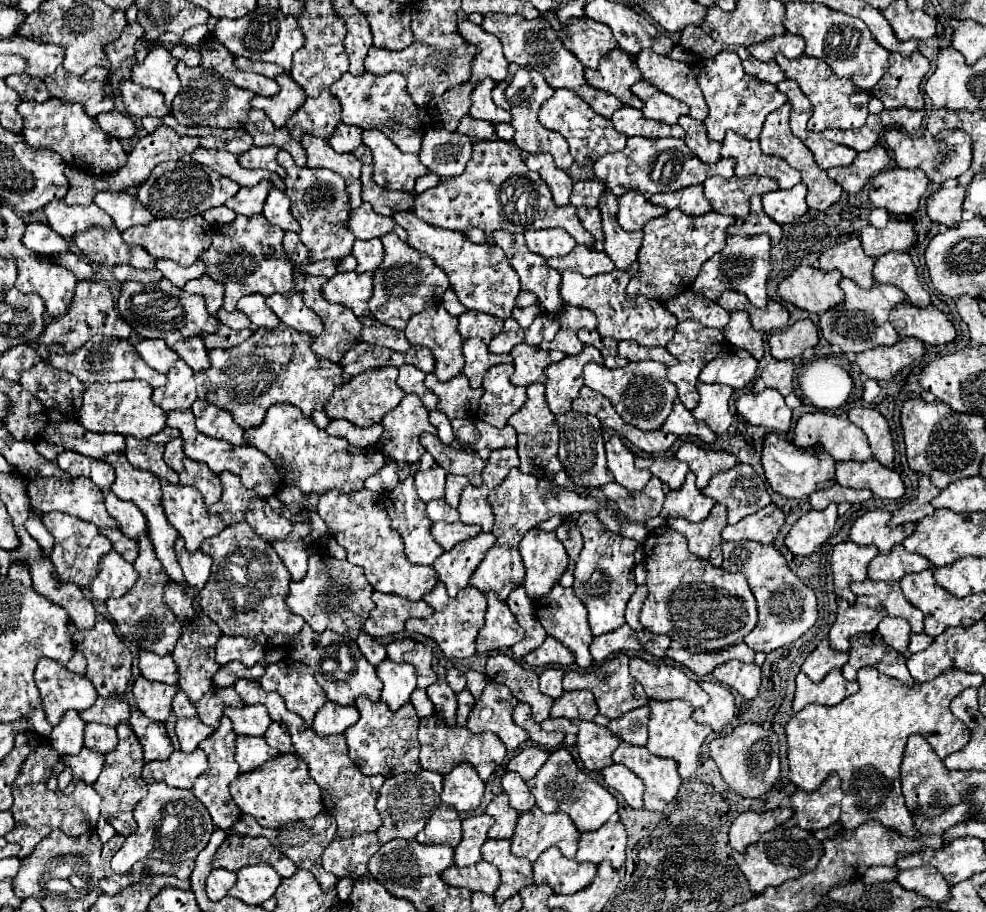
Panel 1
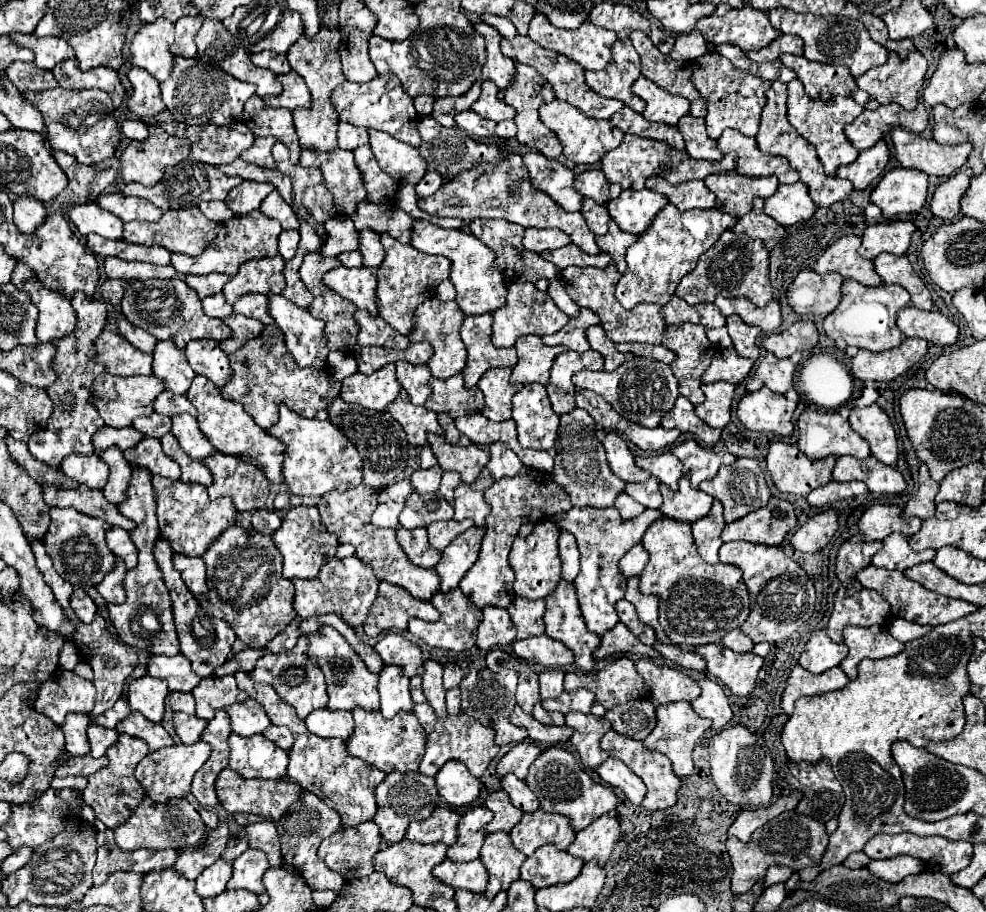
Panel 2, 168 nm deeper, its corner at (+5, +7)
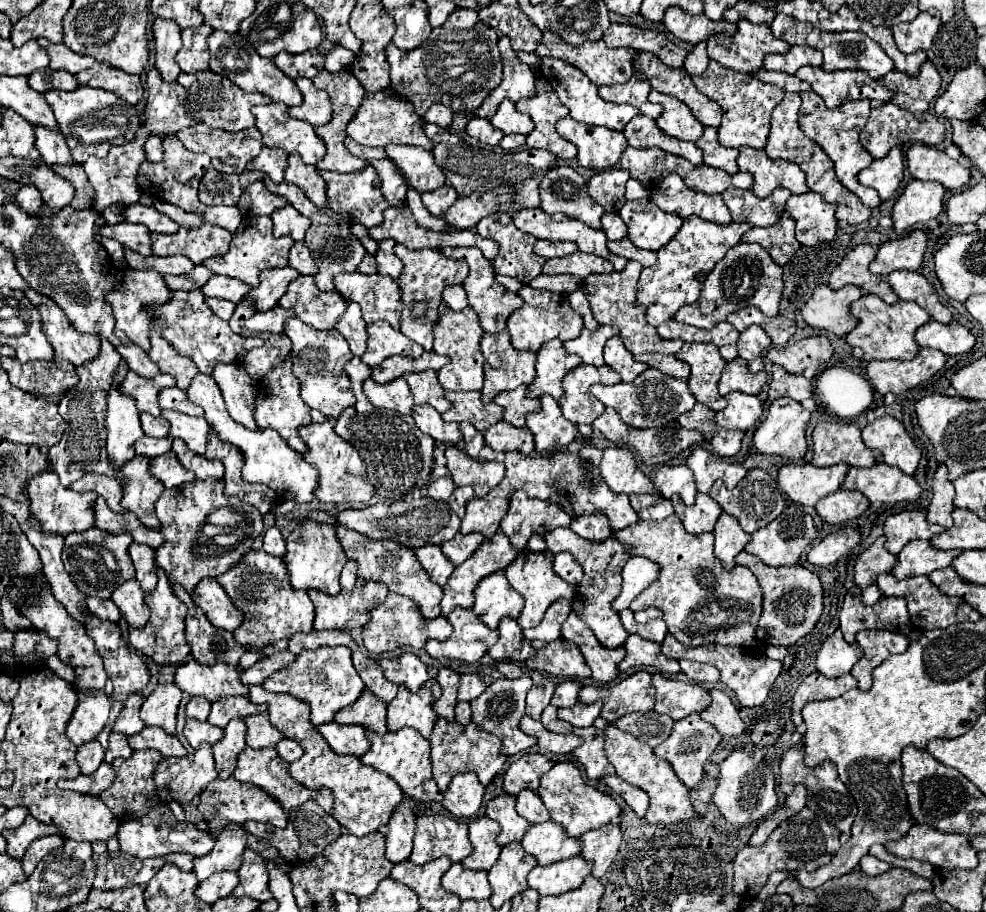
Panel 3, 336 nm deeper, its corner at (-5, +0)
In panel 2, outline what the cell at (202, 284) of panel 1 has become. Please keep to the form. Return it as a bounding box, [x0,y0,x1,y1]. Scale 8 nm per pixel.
[186,273,230,299]

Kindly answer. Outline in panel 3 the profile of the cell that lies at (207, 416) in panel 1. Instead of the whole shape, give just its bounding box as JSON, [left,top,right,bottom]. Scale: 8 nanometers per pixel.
[186,374,318,504]

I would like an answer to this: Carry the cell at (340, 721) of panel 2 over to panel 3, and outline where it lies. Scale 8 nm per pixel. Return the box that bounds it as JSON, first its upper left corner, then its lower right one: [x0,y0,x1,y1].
[318,722,370,758]

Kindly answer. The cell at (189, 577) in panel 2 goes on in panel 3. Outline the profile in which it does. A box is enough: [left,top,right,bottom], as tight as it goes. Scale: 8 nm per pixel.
[194,578,244,632]

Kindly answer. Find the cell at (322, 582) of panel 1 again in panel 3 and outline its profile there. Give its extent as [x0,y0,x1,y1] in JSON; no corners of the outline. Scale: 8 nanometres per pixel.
[308,580,388,630]

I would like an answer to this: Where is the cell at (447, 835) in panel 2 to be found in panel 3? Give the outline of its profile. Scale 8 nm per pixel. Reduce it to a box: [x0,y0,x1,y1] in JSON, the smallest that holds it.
[410,814,472,864]

